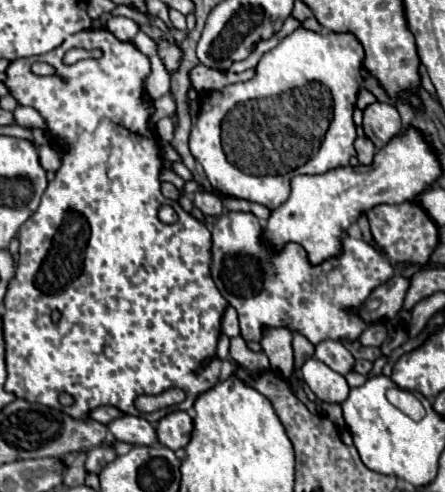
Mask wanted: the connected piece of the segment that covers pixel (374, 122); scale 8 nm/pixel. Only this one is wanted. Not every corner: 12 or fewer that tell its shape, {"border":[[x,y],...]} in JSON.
{"border":[[392,104],[364,108],[364,134],[382,148],[402,132]]}

